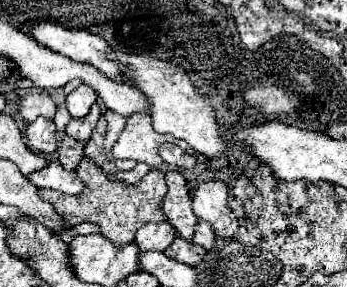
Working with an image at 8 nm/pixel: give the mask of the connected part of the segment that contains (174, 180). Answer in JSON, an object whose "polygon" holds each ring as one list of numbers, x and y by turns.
{"polygon":[[175,170,165,172,165,180,169,186,167,196,163,198,163,210,167,214,167,220,179,232,181,238,193,240,197,216,191,210,191,196,187,190,187,182,183,174]]}

